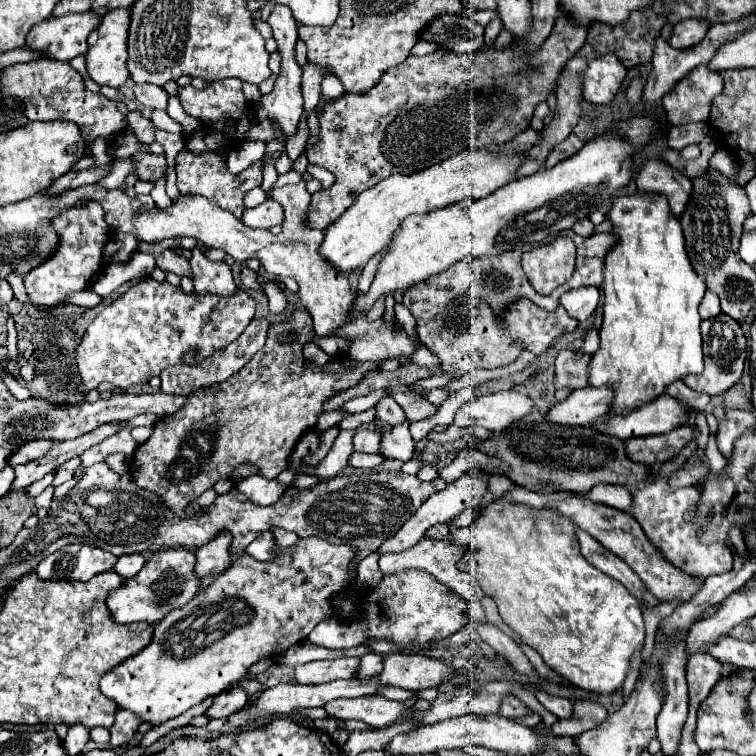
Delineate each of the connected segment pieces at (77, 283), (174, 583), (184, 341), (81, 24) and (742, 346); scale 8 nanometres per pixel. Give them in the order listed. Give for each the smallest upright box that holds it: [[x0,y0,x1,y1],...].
[[25,202,111,306],[109,548,201,624],[77,278,255,392],[25,12,99,62],[683,314,747,396]]

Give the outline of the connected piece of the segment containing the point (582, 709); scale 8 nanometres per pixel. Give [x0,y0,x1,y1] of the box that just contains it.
[551,699,607,736]

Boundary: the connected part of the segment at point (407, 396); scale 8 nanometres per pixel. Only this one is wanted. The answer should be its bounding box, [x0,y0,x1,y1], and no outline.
[389,386,437,422]

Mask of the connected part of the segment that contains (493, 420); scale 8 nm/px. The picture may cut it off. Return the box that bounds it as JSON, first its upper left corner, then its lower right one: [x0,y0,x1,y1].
[455,390,535,430]

